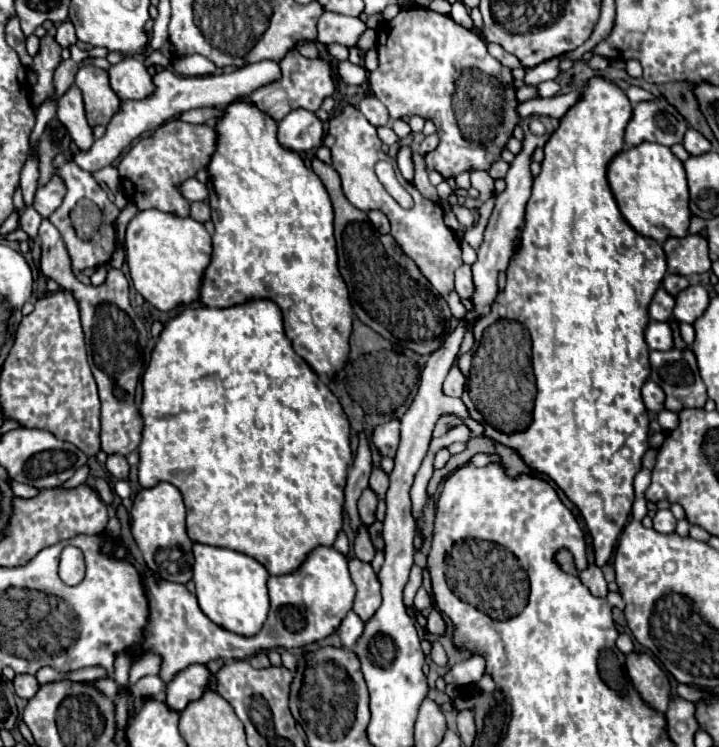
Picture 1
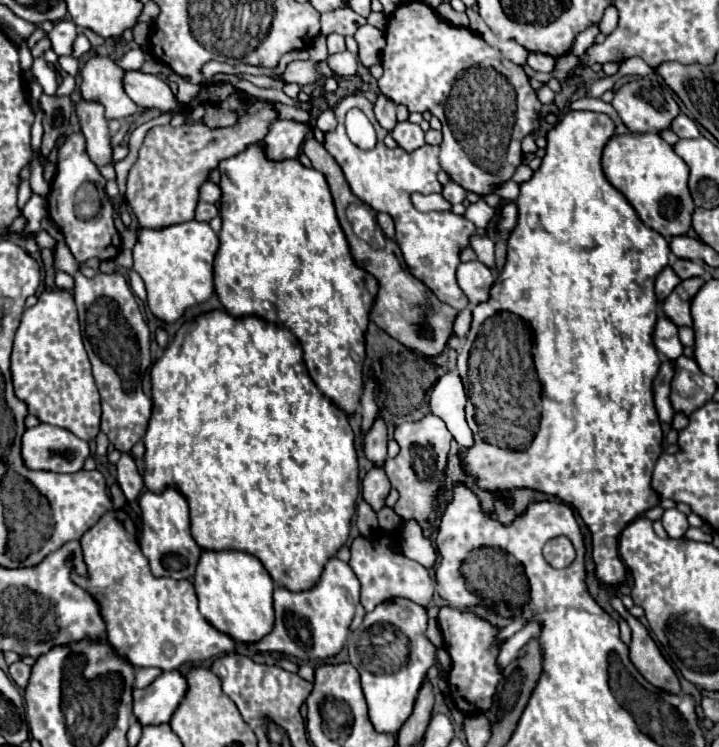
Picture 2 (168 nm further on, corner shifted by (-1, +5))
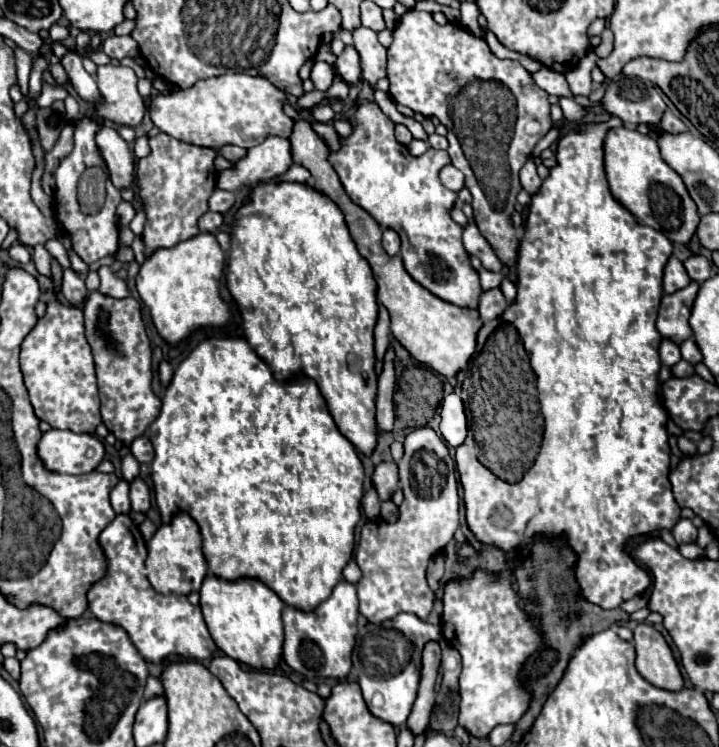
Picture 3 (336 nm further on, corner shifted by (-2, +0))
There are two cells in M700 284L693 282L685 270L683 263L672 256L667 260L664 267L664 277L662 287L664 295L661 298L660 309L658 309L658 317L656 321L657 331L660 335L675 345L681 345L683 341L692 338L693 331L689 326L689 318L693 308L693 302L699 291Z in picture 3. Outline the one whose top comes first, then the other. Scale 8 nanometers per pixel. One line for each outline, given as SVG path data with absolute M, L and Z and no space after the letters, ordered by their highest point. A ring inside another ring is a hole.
M672 256L667 260L662 280L664 294L679 292L679 289L687 287L691 281L683 263L677 257Z
M691 281L687 287L679 289L679 292L664 294L661 298L656 321L657 331L675 345L681 345L683 341L692 338L689 318L699 286L697 282Z

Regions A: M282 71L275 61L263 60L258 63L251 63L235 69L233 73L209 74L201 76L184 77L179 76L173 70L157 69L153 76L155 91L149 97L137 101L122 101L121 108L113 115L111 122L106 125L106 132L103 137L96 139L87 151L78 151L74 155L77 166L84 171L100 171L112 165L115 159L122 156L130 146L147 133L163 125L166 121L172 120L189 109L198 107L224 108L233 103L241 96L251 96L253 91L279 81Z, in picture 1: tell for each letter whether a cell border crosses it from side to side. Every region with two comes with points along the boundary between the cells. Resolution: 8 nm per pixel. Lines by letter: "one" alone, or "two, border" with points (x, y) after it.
A: one

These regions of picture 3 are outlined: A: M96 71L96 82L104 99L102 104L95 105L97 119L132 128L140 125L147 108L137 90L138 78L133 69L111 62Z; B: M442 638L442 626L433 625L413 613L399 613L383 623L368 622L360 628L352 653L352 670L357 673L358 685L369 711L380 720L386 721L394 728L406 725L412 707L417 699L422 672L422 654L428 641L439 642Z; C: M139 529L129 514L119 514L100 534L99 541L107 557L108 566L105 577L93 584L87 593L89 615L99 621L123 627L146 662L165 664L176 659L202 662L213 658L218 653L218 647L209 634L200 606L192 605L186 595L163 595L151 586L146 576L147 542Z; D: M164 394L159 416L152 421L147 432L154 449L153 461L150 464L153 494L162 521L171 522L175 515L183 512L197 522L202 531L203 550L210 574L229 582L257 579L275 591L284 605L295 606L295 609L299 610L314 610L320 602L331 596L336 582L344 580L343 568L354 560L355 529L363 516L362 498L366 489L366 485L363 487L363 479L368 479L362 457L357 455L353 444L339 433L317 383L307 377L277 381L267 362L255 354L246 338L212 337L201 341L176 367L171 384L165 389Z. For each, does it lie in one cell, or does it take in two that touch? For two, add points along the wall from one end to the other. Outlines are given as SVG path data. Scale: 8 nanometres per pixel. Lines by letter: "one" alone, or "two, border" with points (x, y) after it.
A: one
B: one
C: one
D: one

